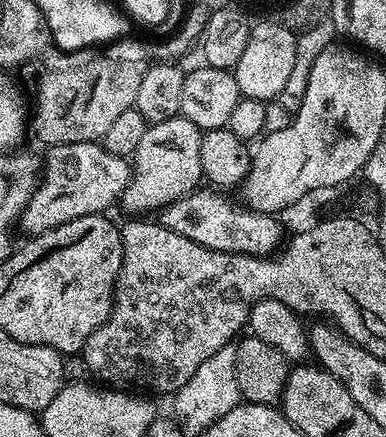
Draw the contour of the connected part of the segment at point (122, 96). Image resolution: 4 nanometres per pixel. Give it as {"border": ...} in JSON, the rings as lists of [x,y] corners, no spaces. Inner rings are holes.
{"border":[[[125,38],[113,44],[55,54],[36,88],[36,113],[30,116],[30,132],[44,144],[73,144],[103,141],[106,130],[127,108],[135,105],[142,74],[150,57],[140,40]]]}

